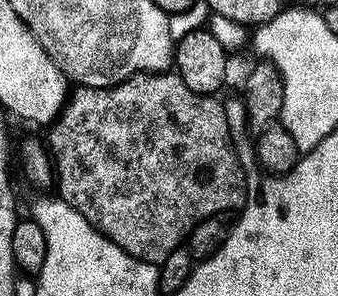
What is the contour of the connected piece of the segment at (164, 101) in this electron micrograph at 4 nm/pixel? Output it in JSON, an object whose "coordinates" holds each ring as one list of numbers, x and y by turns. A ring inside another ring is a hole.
{"coordinates":[[137,72,132,78,118,82,116,86,79,86,70,91,63,110,54,122,50,123,46,131,46,145,53,163,53,178,59,182,58,197,71,203,89,224,101,231,113,244,117,244,129,256,140,258,142,262,160,263,169,256,169,252,180,249,187,241,187,233,197,223,214,214,223,214,232,210,238,211,246,204,246,178,243,175,241,164,235,155,234,144,231,142,229,127,225,120,223,102,218,97,210,94,198,94,185,88,185,80,174,72]]}

